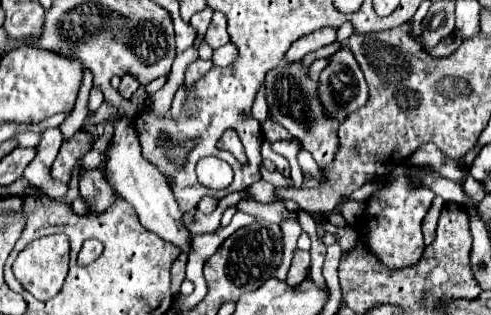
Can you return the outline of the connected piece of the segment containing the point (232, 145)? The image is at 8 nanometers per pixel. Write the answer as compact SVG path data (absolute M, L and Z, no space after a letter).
M225 130L225 134L219 138L219 144L217 144L221 150L229 150L237 160L241 160L243 164L247 164L247 156L245 156L245 150L241 146L241 140L237 136L235 130Z

